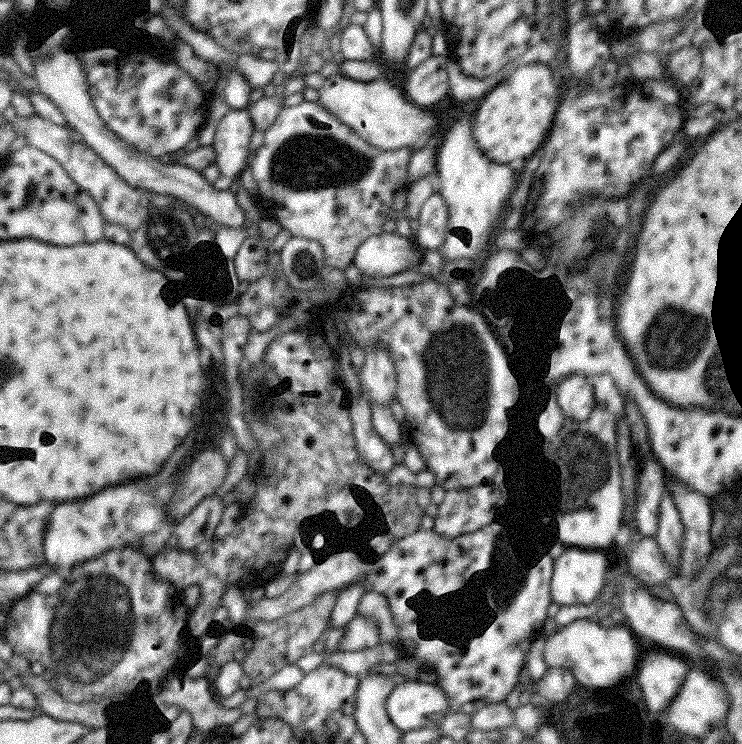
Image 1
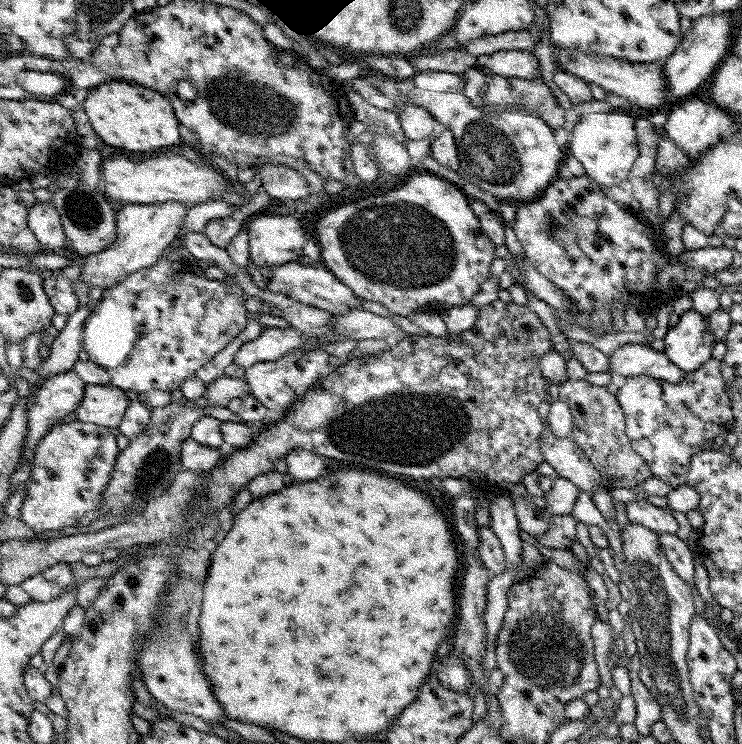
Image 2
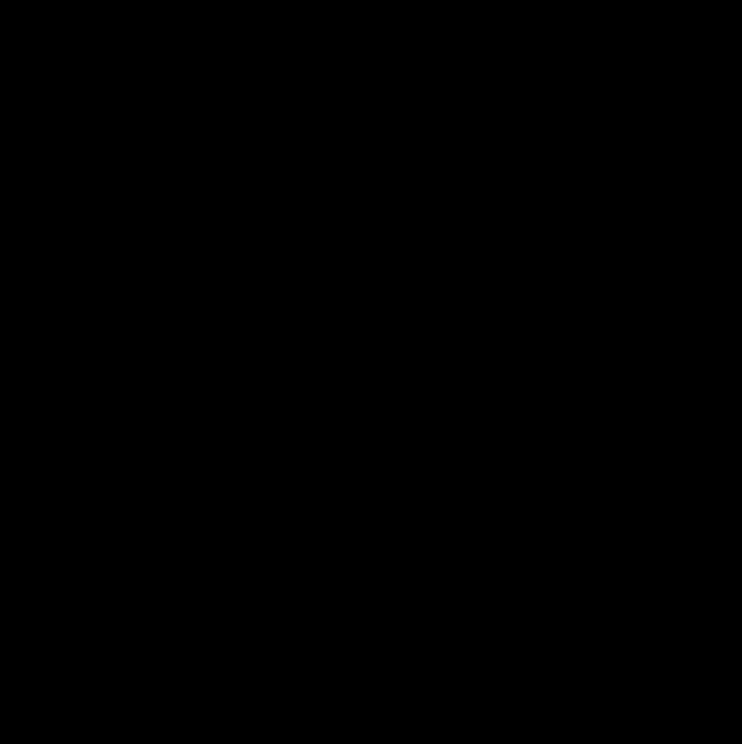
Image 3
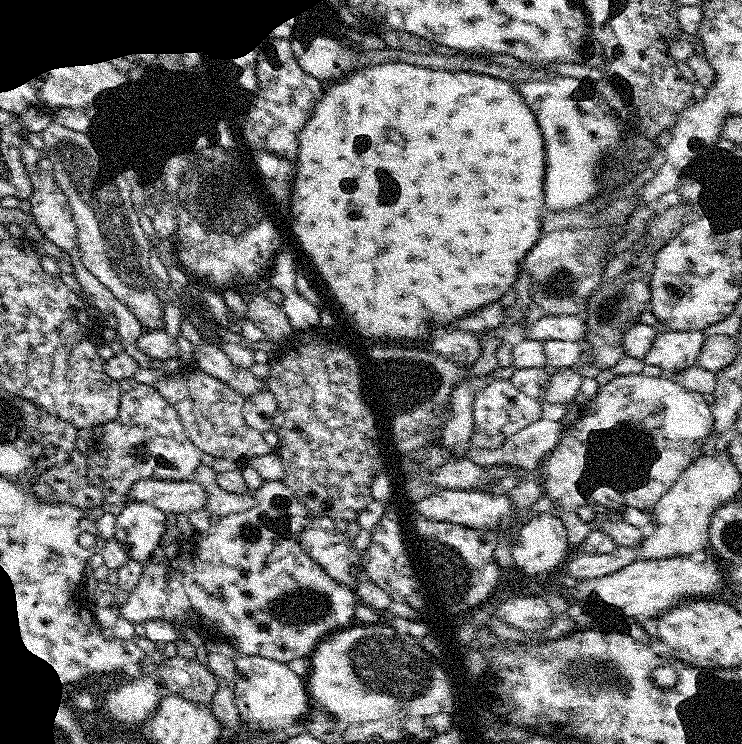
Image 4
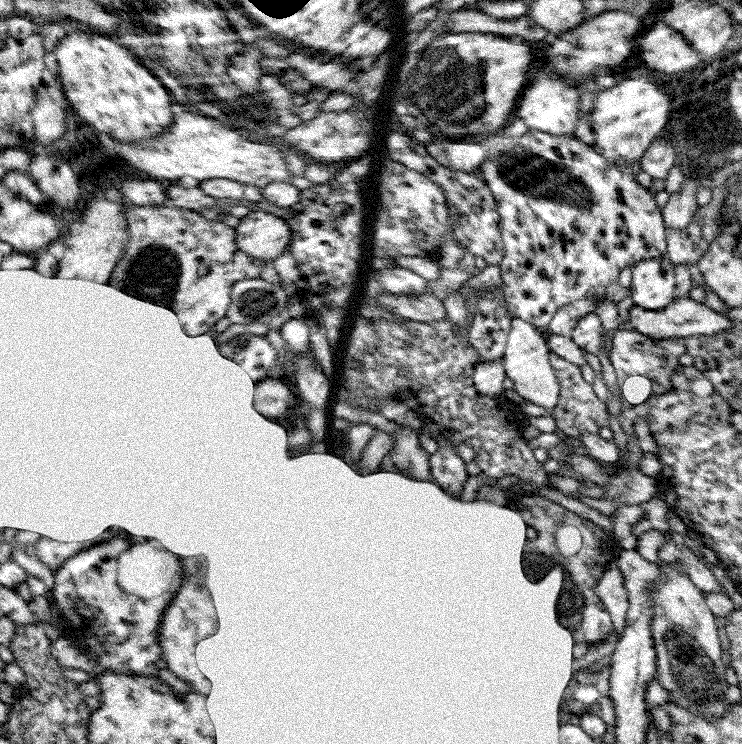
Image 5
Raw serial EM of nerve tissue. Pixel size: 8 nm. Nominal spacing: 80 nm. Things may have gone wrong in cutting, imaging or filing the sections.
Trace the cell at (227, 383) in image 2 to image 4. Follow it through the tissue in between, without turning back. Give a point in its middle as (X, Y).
(562, 388)

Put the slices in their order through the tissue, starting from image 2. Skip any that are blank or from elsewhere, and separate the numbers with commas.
2, 4, 1, 5

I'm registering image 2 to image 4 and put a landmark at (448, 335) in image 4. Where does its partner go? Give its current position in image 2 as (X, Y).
(315, 470)

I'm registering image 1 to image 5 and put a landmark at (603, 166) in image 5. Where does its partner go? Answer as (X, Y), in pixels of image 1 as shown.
(531, 630)

